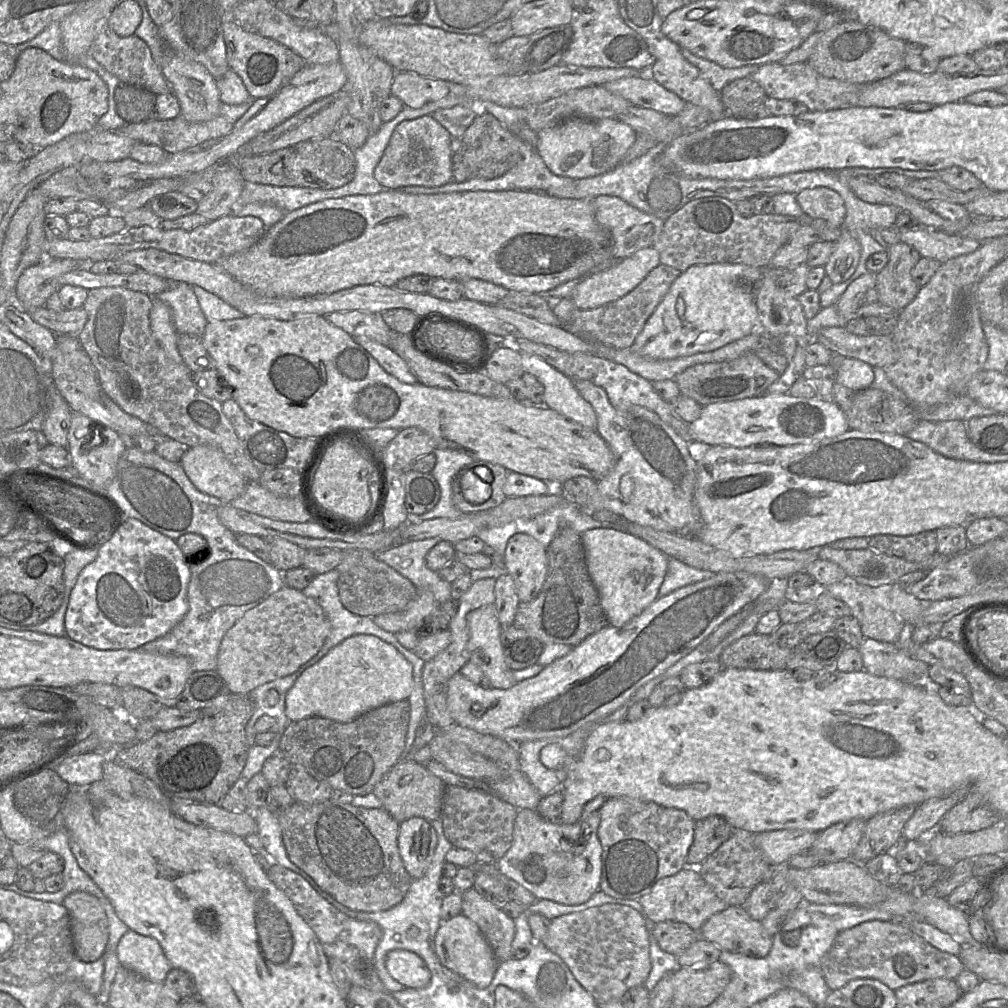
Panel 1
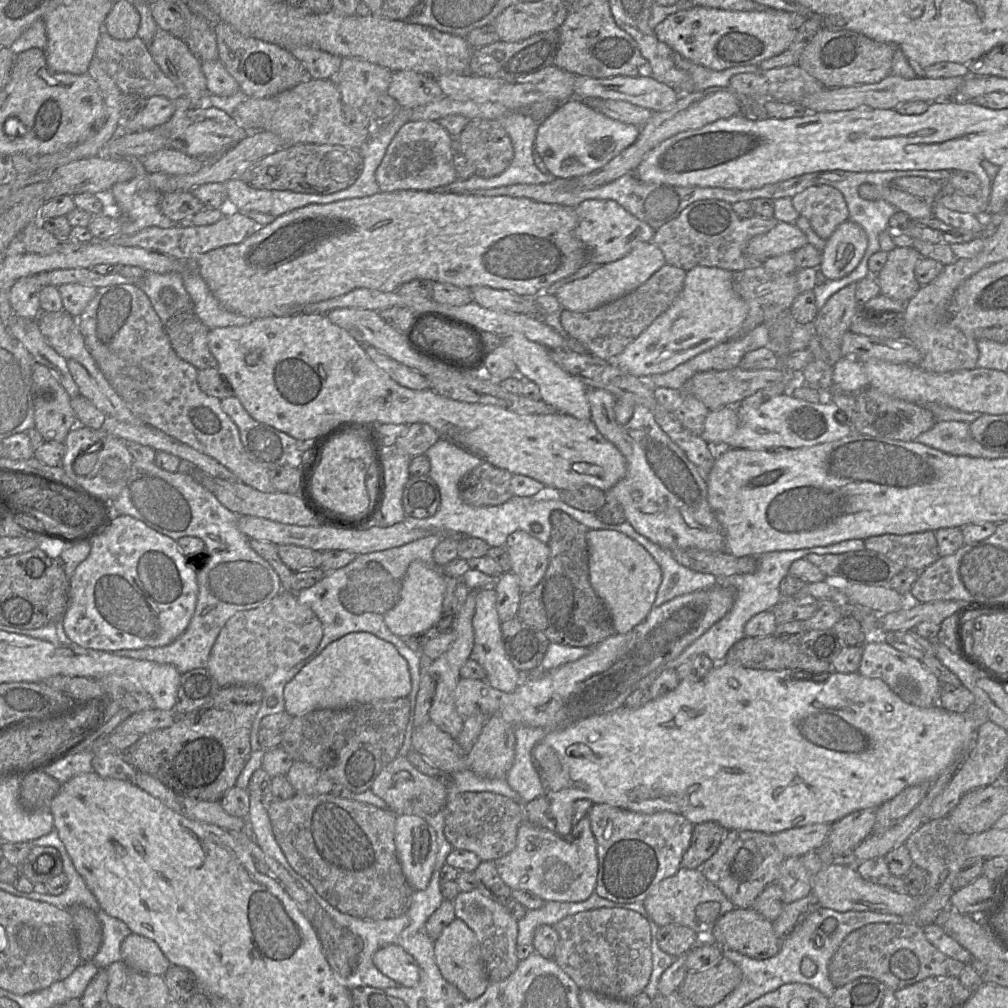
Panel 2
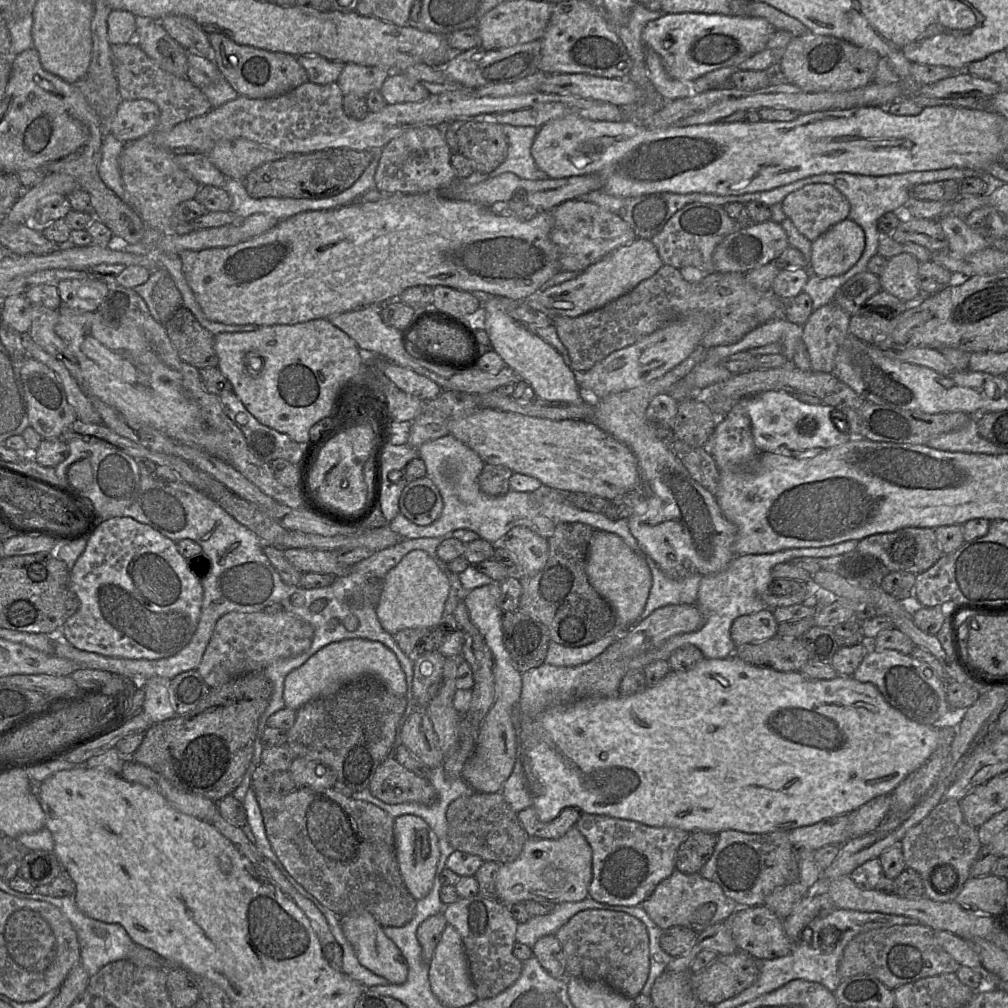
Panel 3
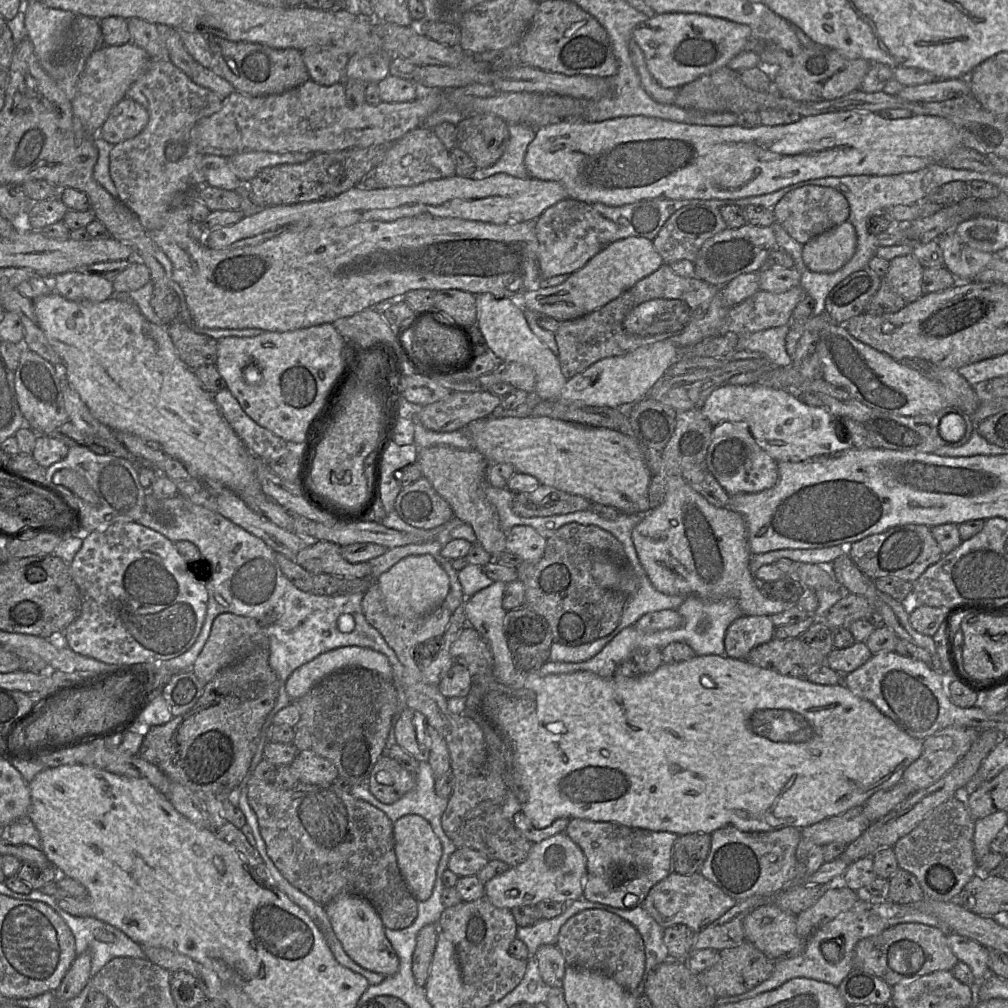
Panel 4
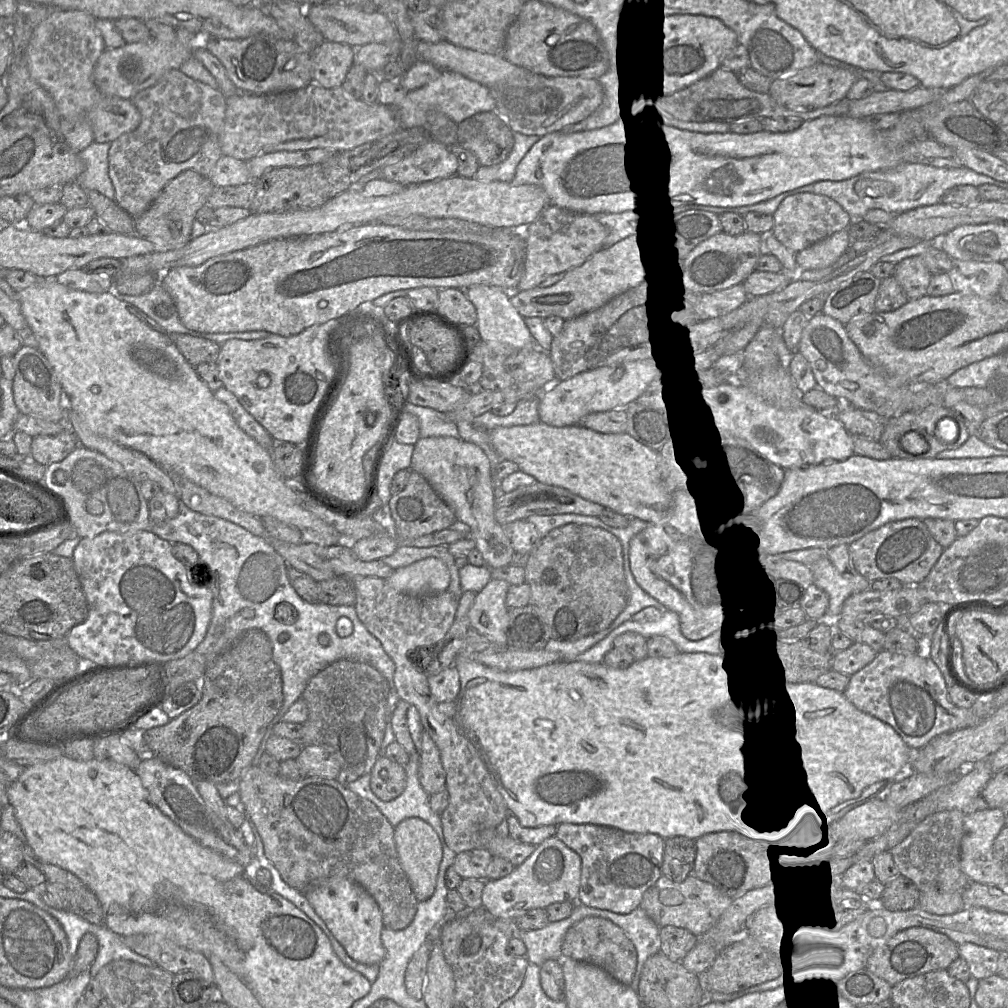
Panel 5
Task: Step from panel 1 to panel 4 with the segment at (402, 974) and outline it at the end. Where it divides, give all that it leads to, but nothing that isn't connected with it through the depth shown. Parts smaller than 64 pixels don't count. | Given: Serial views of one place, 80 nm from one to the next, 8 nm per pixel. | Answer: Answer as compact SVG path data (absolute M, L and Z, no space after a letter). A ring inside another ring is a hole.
M343 894L325 906L333 932L348 956L359 966L369 971L392 976L399 969L399 958L385 936L384 924L370 902L366 899Z

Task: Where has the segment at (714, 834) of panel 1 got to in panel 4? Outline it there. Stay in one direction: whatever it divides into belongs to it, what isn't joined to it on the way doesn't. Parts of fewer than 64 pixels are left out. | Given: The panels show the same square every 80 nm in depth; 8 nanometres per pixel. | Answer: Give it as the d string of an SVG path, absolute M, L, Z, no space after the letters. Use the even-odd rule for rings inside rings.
M691 833L680 835L672 848L672 871L680 875L699 872L711 847L711 834Z

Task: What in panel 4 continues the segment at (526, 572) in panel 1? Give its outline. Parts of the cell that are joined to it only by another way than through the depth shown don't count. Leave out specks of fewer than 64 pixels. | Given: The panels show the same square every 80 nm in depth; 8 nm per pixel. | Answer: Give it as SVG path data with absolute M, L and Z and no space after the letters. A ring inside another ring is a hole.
M516 525L506 532L506 551L534 563L543 557L546 540L533 527Z

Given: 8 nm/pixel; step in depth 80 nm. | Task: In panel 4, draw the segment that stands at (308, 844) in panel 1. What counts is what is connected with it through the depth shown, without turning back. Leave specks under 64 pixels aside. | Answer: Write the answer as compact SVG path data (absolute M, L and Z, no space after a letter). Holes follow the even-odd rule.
M252 775L247 784L248 802L256 813L261 836L265 841L267 854L281 875L296 889L311 898L320 905L327 905L343 894L351 894L362 897L372 904L379 914L384 927L391 930L402 930L409 927L417 918L418 901L409 891L397 864L394 851L394 823L381 810L368 802L354 797L331 784L304 784L299 783L292 789L281 789L274 783L267 783Z

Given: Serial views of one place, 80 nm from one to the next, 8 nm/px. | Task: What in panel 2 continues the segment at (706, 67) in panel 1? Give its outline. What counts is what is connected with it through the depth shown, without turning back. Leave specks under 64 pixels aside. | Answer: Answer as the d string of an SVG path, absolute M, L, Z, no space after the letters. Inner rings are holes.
M675 53L676 65L687 71L692 78L691 92L699 92L712 87L726 87L729 80L736 74L747 72L759 72L756 65L735 66L724 70L716 71L697 65Z

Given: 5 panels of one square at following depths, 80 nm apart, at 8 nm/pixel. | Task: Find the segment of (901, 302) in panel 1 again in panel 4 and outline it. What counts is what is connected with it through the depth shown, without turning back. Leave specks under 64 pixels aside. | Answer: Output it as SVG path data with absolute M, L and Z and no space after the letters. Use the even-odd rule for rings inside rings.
M912 254L899 256L890 261L889 269L882 279L907 303L911 303L924 294L924 269Z

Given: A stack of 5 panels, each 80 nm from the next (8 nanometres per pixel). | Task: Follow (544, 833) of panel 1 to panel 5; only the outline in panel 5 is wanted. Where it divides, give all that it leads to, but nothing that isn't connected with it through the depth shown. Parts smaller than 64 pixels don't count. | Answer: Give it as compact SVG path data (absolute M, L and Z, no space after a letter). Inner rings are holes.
M555 835L539 844L533 853L509 875L486 880L482 908L497 919L515 920L530 909L545 909L557 902L578 901L581 877L580 856Z

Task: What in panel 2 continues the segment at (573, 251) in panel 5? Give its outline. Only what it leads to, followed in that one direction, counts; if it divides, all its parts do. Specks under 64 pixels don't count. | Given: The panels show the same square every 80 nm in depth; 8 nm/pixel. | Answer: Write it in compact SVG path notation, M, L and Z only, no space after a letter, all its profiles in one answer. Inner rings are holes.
M589 199L574 207L576 235L588 250L588 262L605 264L622 258L637 245L651 242L656 232L613 200Z

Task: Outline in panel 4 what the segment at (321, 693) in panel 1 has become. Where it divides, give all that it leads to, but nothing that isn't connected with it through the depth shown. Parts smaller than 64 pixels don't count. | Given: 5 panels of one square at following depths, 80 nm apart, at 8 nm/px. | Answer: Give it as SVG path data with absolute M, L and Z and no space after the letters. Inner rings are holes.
M345 646L322 653L295 669L286 681L286 692L296 701L327 675L351 667L375 671L391 682L393 679L393 669L386 655L371 648Z

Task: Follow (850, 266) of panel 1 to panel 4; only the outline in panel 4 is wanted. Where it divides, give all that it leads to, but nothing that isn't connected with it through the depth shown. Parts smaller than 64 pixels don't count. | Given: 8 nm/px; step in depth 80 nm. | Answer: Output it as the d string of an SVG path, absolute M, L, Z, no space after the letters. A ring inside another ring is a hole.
M846 221L803 245L802 259L814 273L833 273L844 267L854 256L857 234Z

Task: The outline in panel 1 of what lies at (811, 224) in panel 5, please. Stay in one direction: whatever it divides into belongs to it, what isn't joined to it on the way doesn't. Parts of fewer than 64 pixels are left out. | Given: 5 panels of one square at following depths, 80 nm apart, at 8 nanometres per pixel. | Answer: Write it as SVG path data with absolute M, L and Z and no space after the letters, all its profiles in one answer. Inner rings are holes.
M827 187L804 189L796 195L803 212L813 219L822 219L834 228L843 227L846 209L842 197Z

